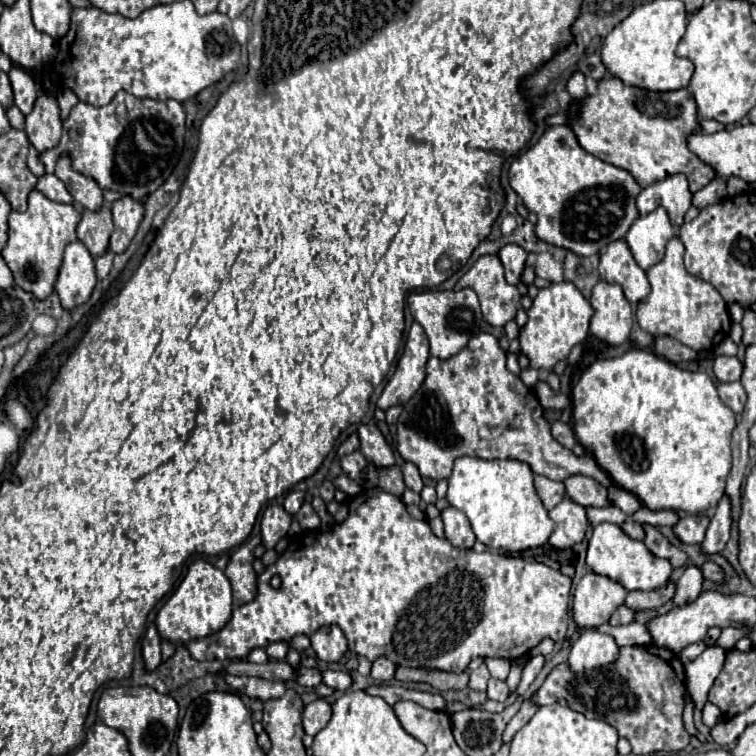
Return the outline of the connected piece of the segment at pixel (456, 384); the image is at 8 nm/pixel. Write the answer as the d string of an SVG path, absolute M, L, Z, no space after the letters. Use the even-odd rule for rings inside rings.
M481 332L469 340L469 344L455 354L449 360L439 360L431 358L427 362L427 376L417 394L403 406L403 412L397 420L397 450L403 456L403 460L413 462L423 478L431 480L443 480L451 476L453 462L455 458L461 456L477 456L485 460L521 460L531 466L535 474L547 476L551 480L565 480L569 476L581 474L597 480L601 486L611 488L613 480L609 478L607 472L593 460L591 454L575 456L569 448L561 446L553 436L551 436L551 426L543 416L543 406L537 400L535 390L527 388L519 376L511 374L505 366L505 352L499 348L499 342L495 336ZM481 426L491 426L491 428L501 428L501 436L495 440L483 440L479 436Z

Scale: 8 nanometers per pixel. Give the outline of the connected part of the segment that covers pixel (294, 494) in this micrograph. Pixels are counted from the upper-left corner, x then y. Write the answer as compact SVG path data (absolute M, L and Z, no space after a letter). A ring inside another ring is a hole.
M291 490L283 502L283 506L289 514L295 514L301 508L301 504L303 504L303 492L299 492L299 490Z

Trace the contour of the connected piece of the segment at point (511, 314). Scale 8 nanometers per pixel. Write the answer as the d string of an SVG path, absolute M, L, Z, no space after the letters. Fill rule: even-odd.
M481 256L467 274L459 278L455 290L473 288L479 296L483 318L491 326L505 326L515 318L521 294L503 278L503 264L499 256Z

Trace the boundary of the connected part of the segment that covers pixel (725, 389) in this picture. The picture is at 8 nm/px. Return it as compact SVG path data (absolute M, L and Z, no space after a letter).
M727 382L727 384L719 384L719 398L725 406L729 406L735 414L741 414L747 402L747 394L743 390L743 386L739 382Z

